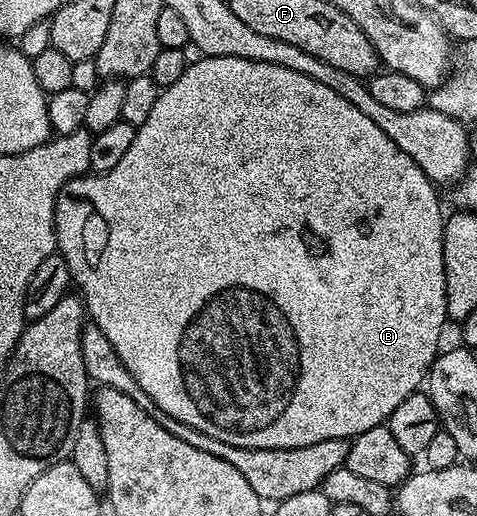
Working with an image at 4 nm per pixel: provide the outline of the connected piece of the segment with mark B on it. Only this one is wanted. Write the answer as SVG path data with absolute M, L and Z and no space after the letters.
M205 56L201 60L188 63L182 71L182 77L176 83L161 88L158 103L154 103L154 108L150 111L150 119L136 126L134 143L130 143L125 157L114 166L114 171L73 177L71 181L64 182L56 200L56 248L69 267L71 284L80 288L78 296L84 302L91 324L97 325L102 335L110 339L114 351L118 351L118 359L126 363L126 371L130 371L130 375L138 379L138 387L142 387L142 391L146 391L146 395L154 399L154 403L163 413L178 419L178 423L186 423L186 427L194 427L194 431L202 431L202 435L222 439L222 443L230 443L234 447L244 447L244 441L260 441L260 449L310 447L310 443L322 443L322 439L351 439L362 431L370 431L370 427L385 424L394 407L398 407L402 399L417 392L425 384L429 369L434 364L437 354L441 352L440 332L448 321L446 271L442 259L442 235L446 213L445 210L440 210L440 197L436 190L437 186L410 155L406 155L406 152L402 151L369 116L360 114L354 103L338 95L337 91L330 90L325 84L318 83L299 71L275 66L274 63Z

